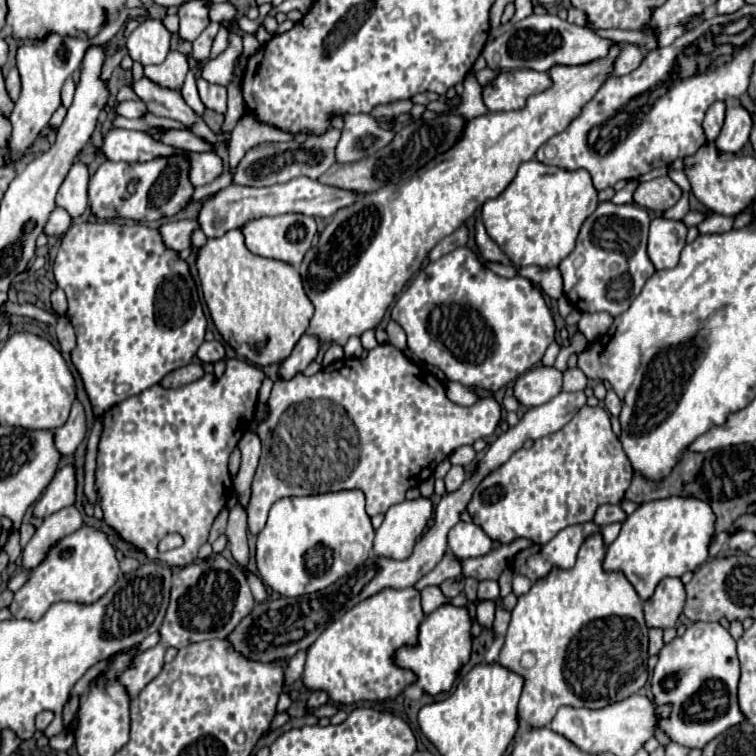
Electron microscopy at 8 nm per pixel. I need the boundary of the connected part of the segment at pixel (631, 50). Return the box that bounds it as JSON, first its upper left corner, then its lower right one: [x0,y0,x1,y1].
[614,43,644,75]

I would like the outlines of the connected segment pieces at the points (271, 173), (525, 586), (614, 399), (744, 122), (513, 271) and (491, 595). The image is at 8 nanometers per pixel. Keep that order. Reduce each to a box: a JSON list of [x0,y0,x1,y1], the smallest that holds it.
[[234,129,340,187],[512,573,532,595],[604,389,622,417],[716,105,752,153],[485,262,518,277],[478,581,498,599]]

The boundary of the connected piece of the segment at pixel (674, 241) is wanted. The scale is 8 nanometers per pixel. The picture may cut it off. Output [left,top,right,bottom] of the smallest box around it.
[648,217,686,271]

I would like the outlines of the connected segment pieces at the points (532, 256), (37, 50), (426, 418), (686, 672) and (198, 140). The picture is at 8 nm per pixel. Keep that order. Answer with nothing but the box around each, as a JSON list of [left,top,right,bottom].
[[482,159,598,267],[4,35,88,165],[248,343,500,535],[652,623,746,749],[162,129,216,153]]

